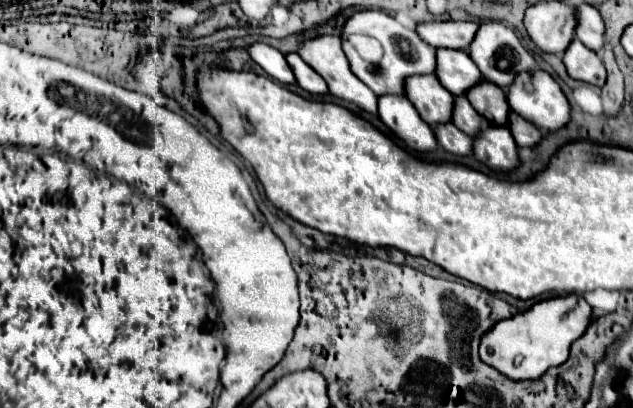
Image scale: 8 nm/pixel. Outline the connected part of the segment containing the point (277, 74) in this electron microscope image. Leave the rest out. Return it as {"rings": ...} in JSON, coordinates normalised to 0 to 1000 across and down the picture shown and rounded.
{"rings":[[[404,103],[392,118],[392,127],[395,127],[398,147],[404,157],[411,157],[433,196],[439,196],[445,206],[461,206],[464,201],[464,181],[458,172],[449,132],[442,132],[436,118]]]}

